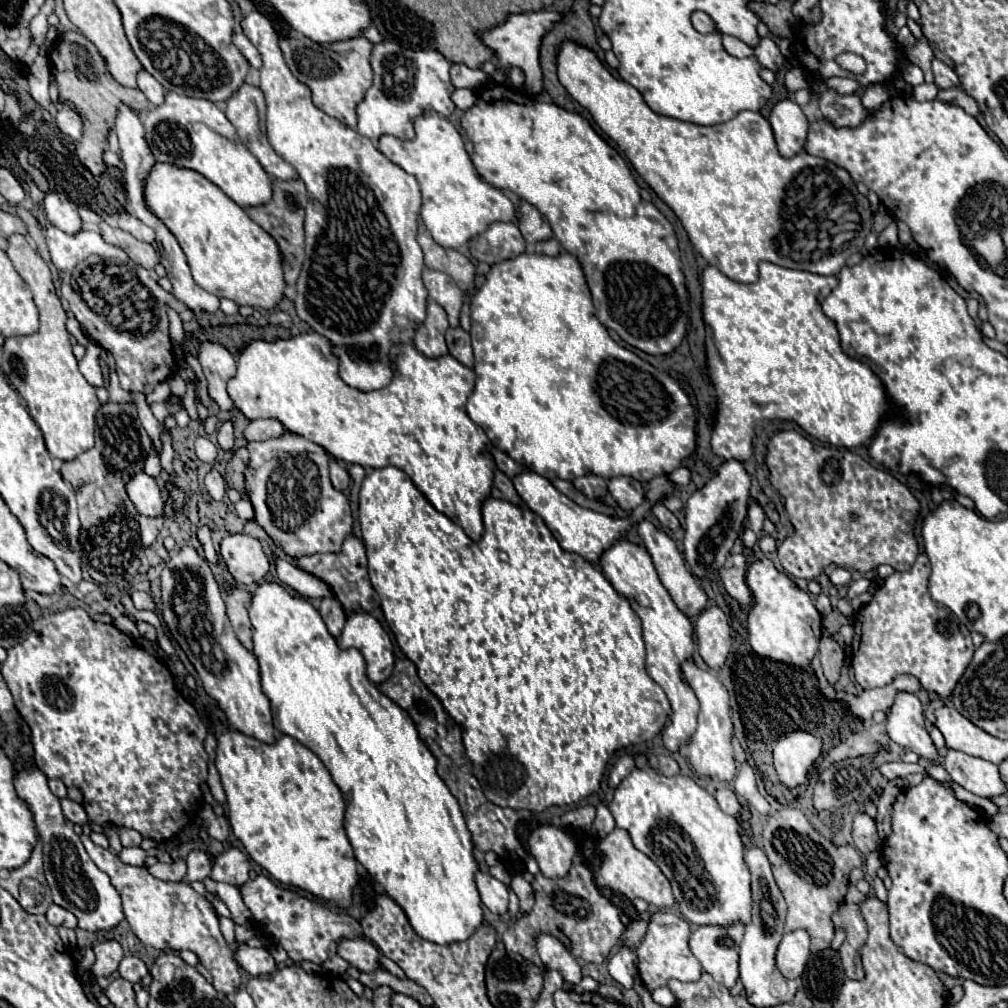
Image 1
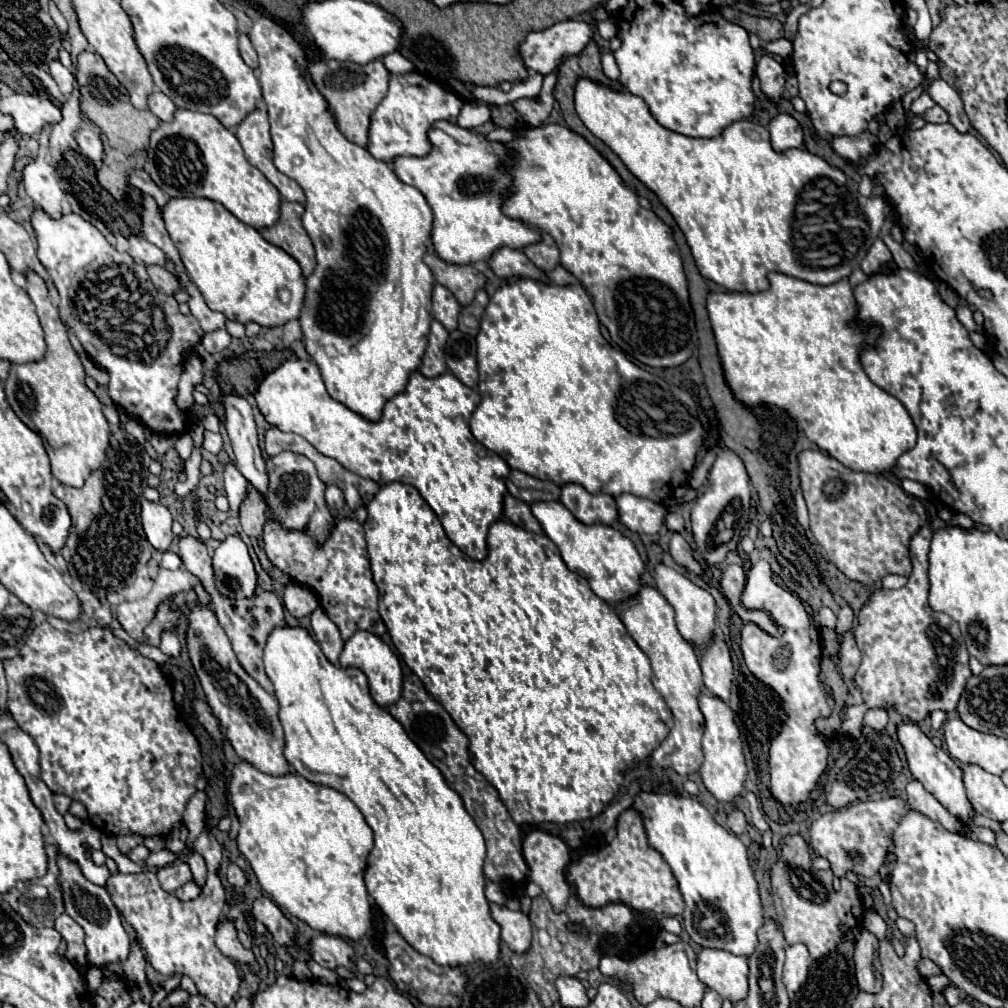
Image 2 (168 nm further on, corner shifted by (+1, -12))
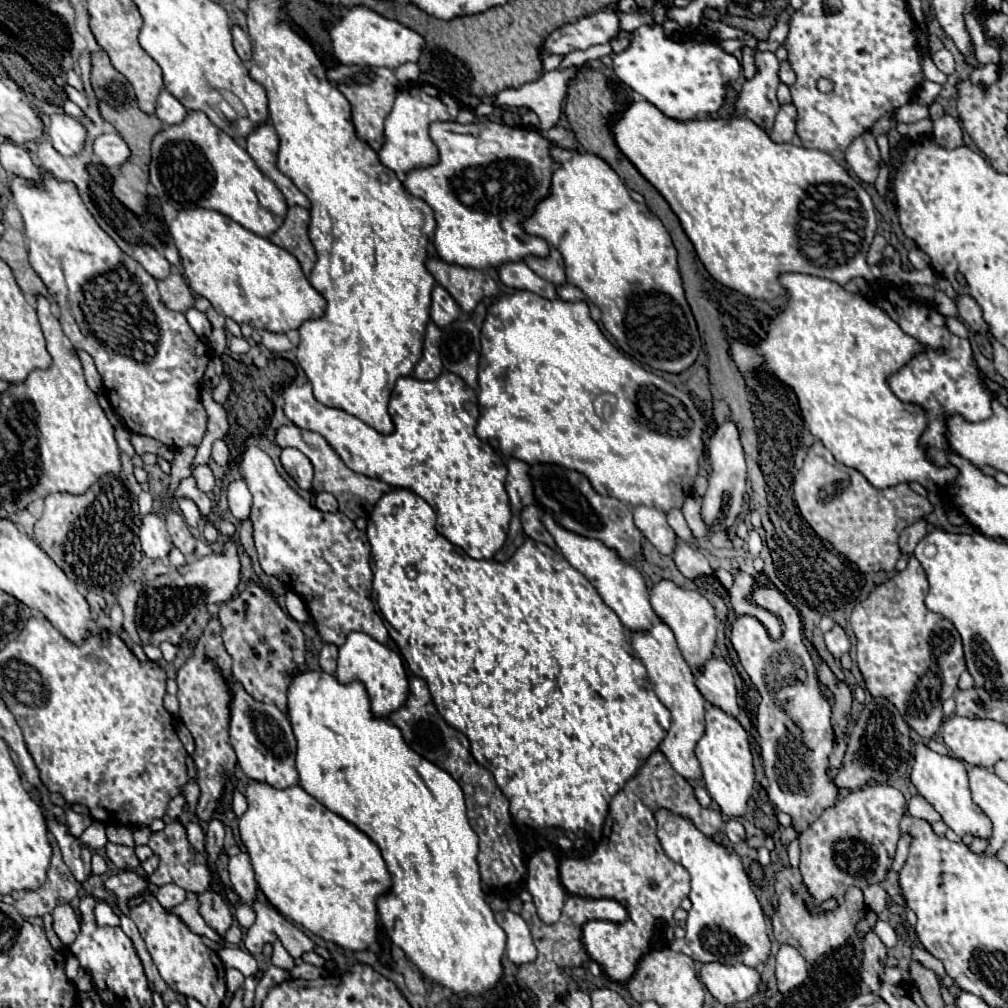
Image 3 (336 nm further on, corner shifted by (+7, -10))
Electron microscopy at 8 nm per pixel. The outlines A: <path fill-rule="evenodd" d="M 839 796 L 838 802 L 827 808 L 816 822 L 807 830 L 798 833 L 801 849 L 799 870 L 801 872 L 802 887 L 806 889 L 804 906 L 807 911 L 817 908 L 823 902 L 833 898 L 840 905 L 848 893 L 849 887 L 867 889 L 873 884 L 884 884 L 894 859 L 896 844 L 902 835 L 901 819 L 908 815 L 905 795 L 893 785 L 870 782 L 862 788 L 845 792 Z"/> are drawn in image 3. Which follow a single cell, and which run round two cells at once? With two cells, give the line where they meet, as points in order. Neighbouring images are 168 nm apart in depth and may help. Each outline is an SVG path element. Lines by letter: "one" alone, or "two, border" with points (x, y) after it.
A: one

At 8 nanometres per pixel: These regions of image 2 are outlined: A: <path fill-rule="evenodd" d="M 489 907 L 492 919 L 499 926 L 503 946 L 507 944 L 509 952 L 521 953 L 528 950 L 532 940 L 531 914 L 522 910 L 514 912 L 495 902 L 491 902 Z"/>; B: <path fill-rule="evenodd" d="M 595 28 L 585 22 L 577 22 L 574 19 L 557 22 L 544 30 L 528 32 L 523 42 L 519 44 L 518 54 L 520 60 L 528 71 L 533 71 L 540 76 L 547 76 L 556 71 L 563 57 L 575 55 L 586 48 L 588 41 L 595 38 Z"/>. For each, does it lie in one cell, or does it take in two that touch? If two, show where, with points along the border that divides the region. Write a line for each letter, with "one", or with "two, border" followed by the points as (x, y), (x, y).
A: one
B: one

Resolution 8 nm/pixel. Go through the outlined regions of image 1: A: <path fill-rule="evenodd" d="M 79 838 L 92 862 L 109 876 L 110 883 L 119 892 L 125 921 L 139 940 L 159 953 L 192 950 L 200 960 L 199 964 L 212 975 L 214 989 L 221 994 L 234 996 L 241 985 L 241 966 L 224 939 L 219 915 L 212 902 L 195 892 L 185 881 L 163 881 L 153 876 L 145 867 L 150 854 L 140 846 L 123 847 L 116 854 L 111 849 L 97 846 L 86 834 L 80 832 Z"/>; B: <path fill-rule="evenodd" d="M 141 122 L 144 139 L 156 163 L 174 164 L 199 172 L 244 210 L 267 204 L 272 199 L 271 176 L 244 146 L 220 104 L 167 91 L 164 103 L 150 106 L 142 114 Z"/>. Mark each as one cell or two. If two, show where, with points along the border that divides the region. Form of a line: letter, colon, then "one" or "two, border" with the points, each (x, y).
A: two, border (117, 854), (125, 863), (144, 866)
B: one

